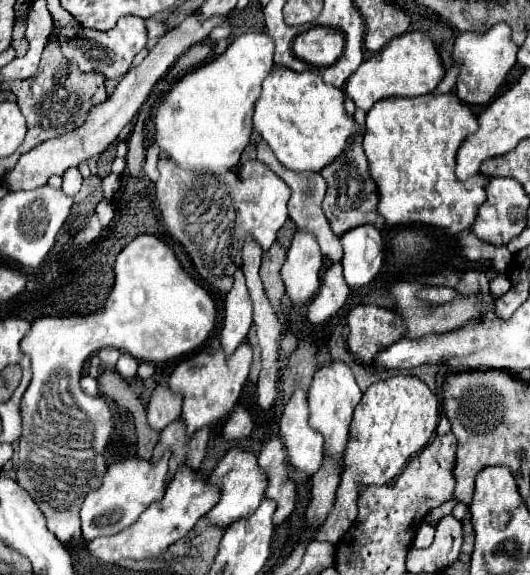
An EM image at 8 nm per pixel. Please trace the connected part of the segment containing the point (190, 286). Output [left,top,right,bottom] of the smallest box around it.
[16,235,216,541]

